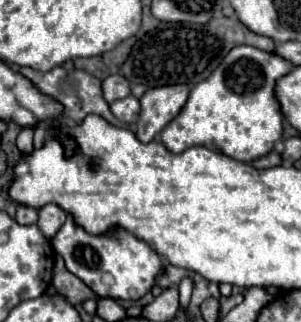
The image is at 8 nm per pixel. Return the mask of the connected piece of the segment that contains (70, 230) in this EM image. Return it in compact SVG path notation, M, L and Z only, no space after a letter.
M70 214L58 234L52 238L52 246L64 258L66 268L72 274L86 282L94 292L108 298L138 300L154 286L154 278L164 272L156 250L124 228L112 226L106 234L90 234L78 226Z

